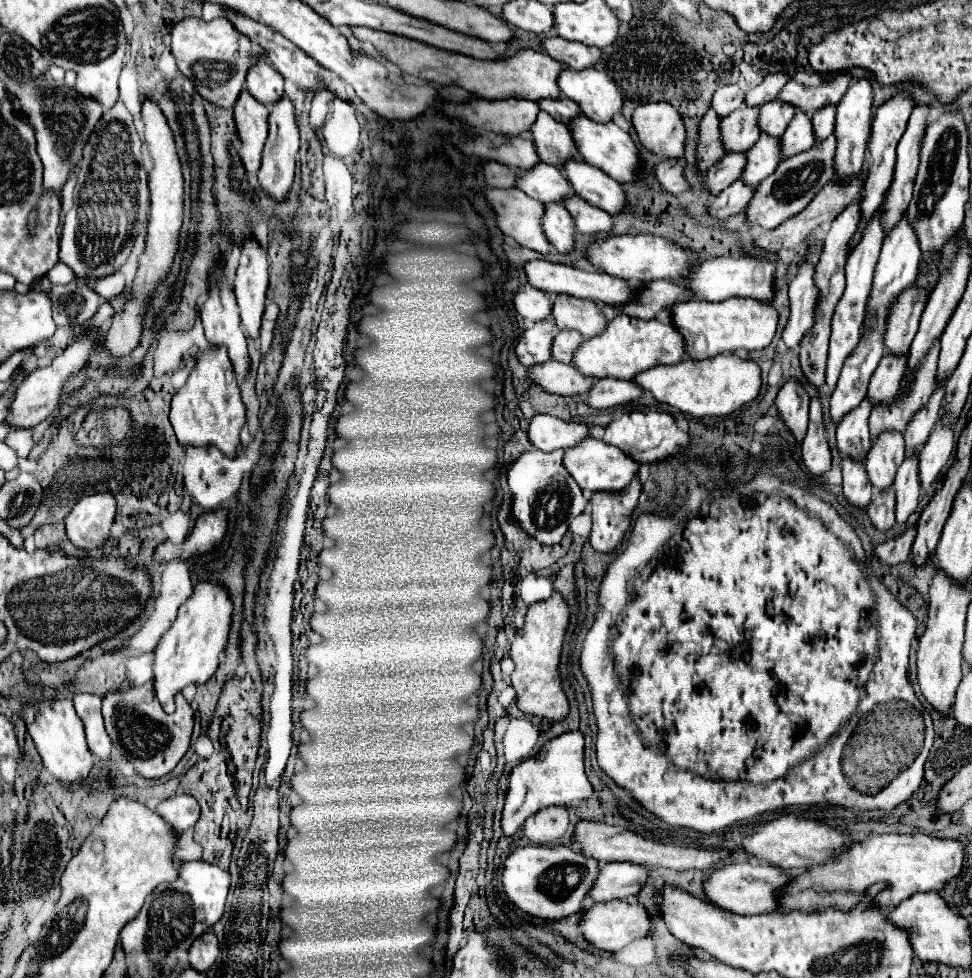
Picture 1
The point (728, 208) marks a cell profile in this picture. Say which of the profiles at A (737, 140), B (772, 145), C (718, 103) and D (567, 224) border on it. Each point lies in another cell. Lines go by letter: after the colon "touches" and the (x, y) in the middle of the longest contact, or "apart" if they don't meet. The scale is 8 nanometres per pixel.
A: apart
B: touches (747, 183)
C: apart
D: apart

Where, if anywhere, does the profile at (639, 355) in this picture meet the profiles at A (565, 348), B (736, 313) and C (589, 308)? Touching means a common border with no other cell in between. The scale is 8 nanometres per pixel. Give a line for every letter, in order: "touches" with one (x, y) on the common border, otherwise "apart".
A: touches (575, 350)
B: touches (683, 338)
C: touches (599, 333)

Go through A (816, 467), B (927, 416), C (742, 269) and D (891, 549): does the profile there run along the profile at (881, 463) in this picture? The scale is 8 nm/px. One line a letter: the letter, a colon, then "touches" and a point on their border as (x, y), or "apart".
A: apart
B: touches (904, 446)
C: apart
D: apart

